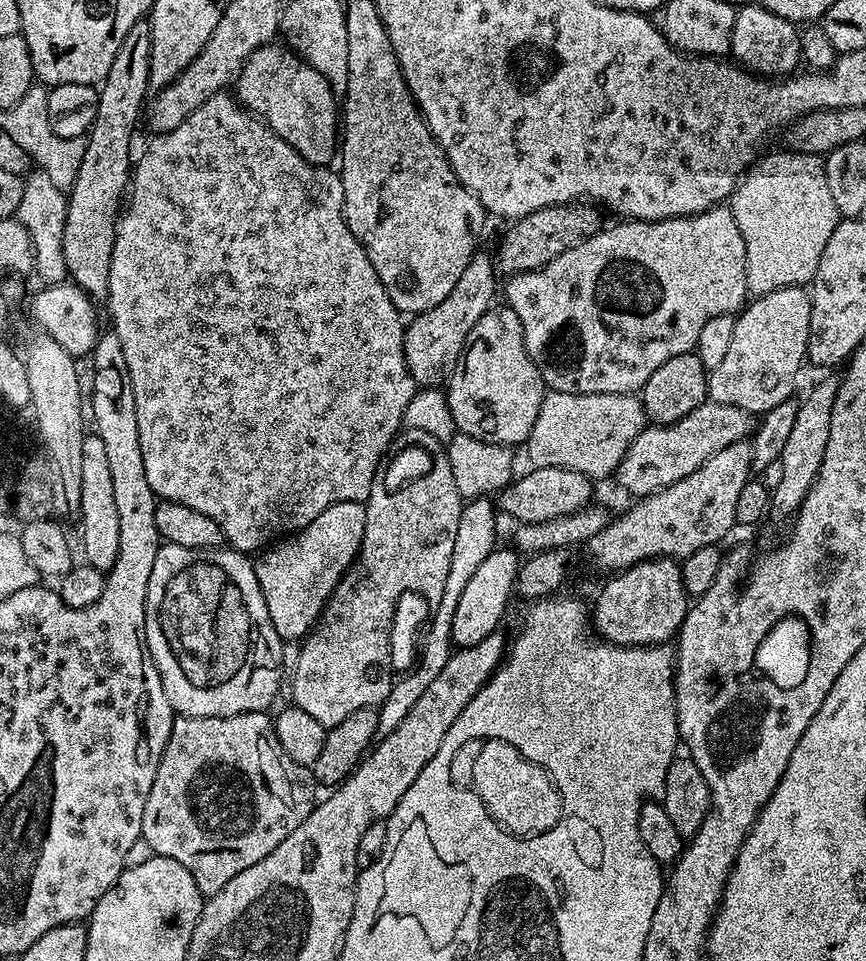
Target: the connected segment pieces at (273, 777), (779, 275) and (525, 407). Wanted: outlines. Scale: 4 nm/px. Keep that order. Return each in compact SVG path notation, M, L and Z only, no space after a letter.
M267 711L243 712L233 716L177 715L172 721L172 733L166 742L162 762L158 762L158 774L154 774L154 786L150 786L150 798L146 798L146 810L142 810L140 835L150 844L155 855L170 858L174 862L178 862L178 866L186 866L186 870L190 870L190 878L194 878L194 882L198 886L200 895L205 898L218 894L218 890L222 890L222 886L226 886L226 882L230 882L230 878L242 874L242 870L254 866L254 862L262 862L262 858L266 858L266 854L270 854L270 850L282 846L282 842L286 842L286 838L290 838L290 834L294 834L294 830L298 830L298 826L302 826L302 822L306 822L306 818L318 803L318 795L316 796L318 785L312 776L311 768L294 762L294 758L286 755L286 750L282 750L282 742L278 742L273 717L268 715Z
M783 151L757 159L730 197L734 222L738 222L742 242L746 242L746 286L753 297L811 282L818 258L822 258L830 234L842 219L834 198L830 198L823 159Z
M493 306L474 322L456 369L446 381L446 395L457 433L505 446L527 441L546 395L546 385L526 350L522 322L518 322L512 308Z

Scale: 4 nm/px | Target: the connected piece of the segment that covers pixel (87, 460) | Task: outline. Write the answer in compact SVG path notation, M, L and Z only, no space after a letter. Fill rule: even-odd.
M95 434L85 435L82 442L82 494L80 495L78 515L80 515L78 548L79 551L80 548L84 551L83 563L107 573L120 556L118 554L118 510L114 503L114 485L110 478L110 461L106 459L106 445L102 442L102 438L98 438Z

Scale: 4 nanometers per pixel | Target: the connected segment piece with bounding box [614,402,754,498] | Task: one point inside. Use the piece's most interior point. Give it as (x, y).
(662, 454)

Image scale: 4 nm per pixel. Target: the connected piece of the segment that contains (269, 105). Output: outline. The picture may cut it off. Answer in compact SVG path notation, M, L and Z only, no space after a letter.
M271 42L263 48L256 48L254 54L250 54L248 60L240 68L239 75L234 80L234 95L249 112L260 117L264 123L278 134L302 158L306 158L311 164L327 165L328 159L335 157L338 152L338 96L333 92L332 85L318 70L314 70L295 52L279 43Z

